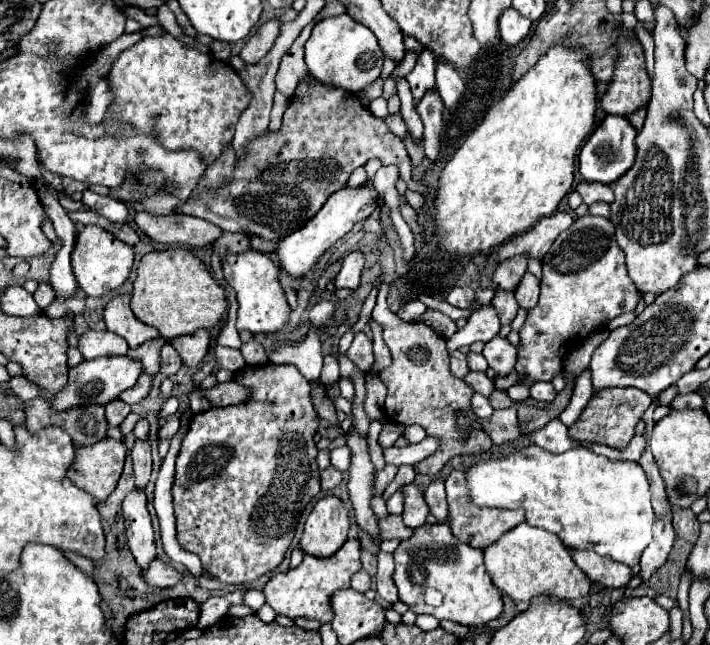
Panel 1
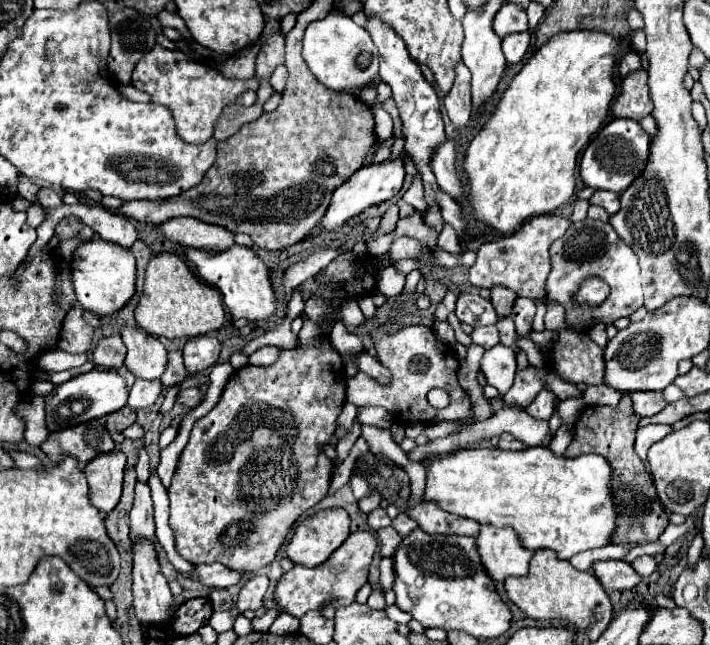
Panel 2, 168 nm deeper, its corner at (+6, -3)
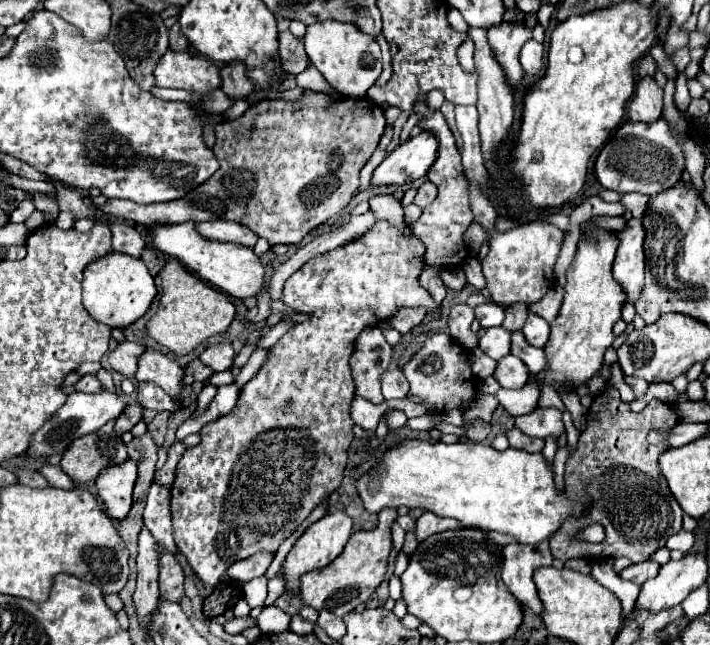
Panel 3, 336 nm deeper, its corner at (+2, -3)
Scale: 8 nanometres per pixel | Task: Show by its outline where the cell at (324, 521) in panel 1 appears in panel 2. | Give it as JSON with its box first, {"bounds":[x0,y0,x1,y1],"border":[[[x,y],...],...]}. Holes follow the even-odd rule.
{"bounds":[287,509,349,567],"border":[[[323,509],[303,519],[287,545],[287,557],[305,567],[317,567],[349,537],[349,515],[345,509]]]}

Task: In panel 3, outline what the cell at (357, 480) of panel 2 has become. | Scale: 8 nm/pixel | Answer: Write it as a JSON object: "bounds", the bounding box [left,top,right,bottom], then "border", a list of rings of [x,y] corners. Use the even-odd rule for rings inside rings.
{"bounds":[357,439,587,545],"border":[[[403,439],[385,451],[381,463],[363,473],[357,479],[357,493],[363,501],[363,507],[369,513],[379,513],[385,507],[409,507],[431,511],[439,517],[453,517],[463,527],[477,527],[483,531],[499,531],[513,535],[523,545],[535,545],[549,539],[565,521],[567,515],[579,513],[587,503],[569,501],[565,493],[557,493],[553,485],[553,467],[545,463],[541,453],[525,453],[509,447],[507,451],[497,451],[491,445],[461,441],[447,445],[443,441],[421,441],[421,439]]]}

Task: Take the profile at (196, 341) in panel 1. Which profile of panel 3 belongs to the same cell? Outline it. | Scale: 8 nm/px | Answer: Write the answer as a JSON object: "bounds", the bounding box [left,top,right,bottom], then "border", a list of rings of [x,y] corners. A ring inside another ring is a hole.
{"bounds":[199,343,235,371],"border":[[[223,343],[223,345],[211,345],[209,349],[205,349],[199,357],[205,365],[209,365],[213,371],[227,371],[233,365],[235,359],[235,349],[231,343]]]}

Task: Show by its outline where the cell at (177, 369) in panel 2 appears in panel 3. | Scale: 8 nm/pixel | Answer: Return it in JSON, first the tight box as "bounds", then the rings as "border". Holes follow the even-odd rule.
{"bounds":[185,359,213,385],"border":[[[199,359],[191,361],[187,367],[185,367],[185,385],[191,385],[195,381],[207,381],[209,377],[213,375],[213,369],[211,367],[205,367]]]}

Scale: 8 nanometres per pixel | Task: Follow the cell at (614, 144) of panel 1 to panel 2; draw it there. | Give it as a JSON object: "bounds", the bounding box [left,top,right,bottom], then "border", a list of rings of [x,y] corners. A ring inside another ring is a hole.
{"bounds":[579,119,651,193],"border":[[[613,119],[607,123],[597,137],[587,145],[581,157],[579,173],[583,183],[617,183],[617,185],[589,185],[589,187],[603,187],[607,191],[621,193],[625,187],[631,185],[631,181],[643,171],[647,155],[649,155],[649,141],[651,137],[641,129],[637,121],[631,119]]]}

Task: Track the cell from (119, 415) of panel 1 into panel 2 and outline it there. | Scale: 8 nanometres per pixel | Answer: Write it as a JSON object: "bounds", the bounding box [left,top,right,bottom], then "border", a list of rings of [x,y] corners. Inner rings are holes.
{"bounds":[105,405,135,433],"border":[[[127,405],[121,407],[115,413],[105,415],[105,427],[109,433],[121,433],[125,427],[129,427],[131,423],[135,423],[135,411],[129,409]]]}

